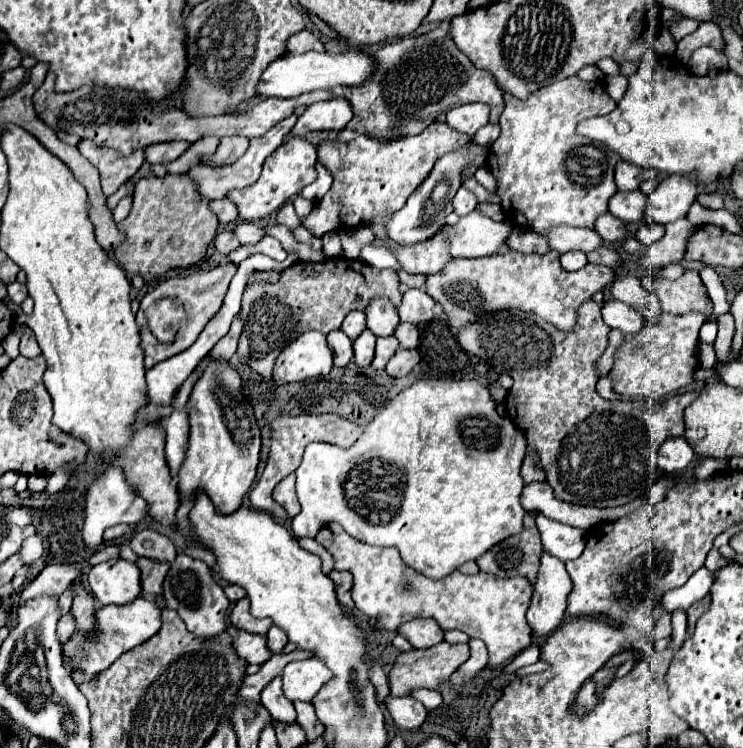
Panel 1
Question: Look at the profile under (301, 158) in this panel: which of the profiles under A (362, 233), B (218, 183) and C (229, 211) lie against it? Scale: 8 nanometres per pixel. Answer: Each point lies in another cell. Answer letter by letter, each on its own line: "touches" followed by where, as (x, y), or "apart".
A: apart
B: touches (260, 169)
C: touches (233, 204)

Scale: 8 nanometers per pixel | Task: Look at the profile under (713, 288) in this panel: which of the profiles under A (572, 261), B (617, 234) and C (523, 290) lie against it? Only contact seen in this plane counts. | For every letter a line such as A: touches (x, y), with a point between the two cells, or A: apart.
A: apart
B: apart
C: apart

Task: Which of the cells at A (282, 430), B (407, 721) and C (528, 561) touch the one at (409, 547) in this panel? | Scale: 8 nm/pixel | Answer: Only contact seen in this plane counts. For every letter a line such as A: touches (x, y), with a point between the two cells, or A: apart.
A: touches (330, 443)
B: apart
C: touches (506, 538)

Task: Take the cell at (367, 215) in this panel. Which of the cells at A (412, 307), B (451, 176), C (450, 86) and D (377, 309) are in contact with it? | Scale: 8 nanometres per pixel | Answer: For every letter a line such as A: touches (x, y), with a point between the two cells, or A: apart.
A: apart
B: touches (419, 185)
C: touches (386, 138)
D: apart

